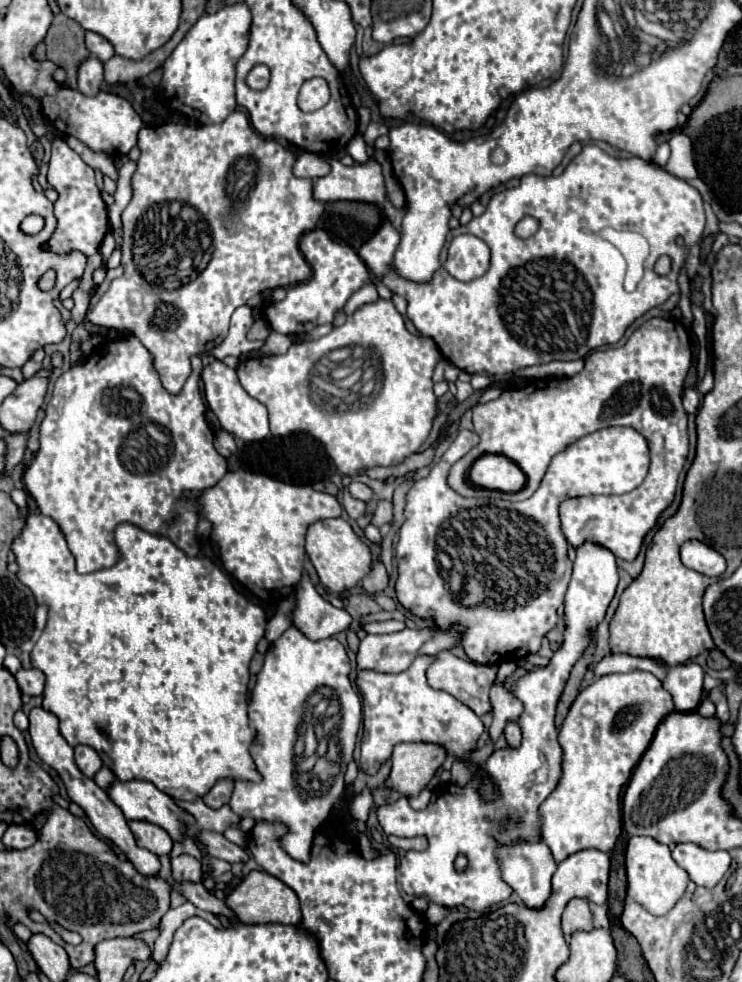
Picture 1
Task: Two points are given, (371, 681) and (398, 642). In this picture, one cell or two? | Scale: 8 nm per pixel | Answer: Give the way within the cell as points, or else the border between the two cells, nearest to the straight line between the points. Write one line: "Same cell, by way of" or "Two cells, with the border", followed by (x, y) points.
Two cells, with the border (358, 671), (373, 670), (374, 672), (384, 674), (397, 674), (407, 670), (418, 656), (423, 654), (436, 655)

